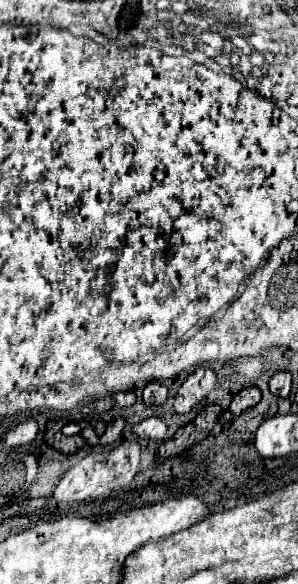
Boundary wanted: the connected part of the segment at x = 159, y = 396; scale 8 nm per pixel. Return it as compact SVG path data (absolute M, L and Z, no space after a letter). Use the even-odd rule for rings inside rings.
M149 383L143 389L143 401L145 405L163 405L167 399L167 387L161 383Z

